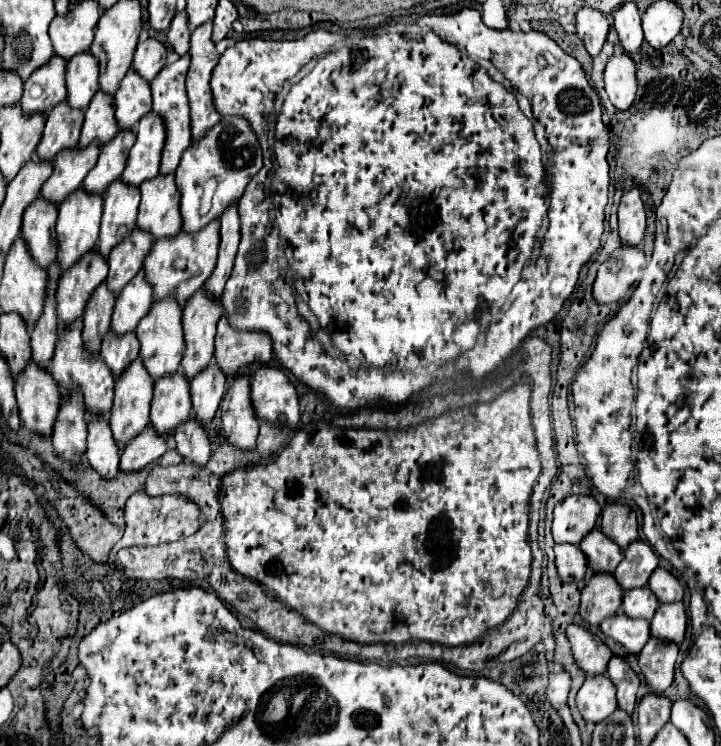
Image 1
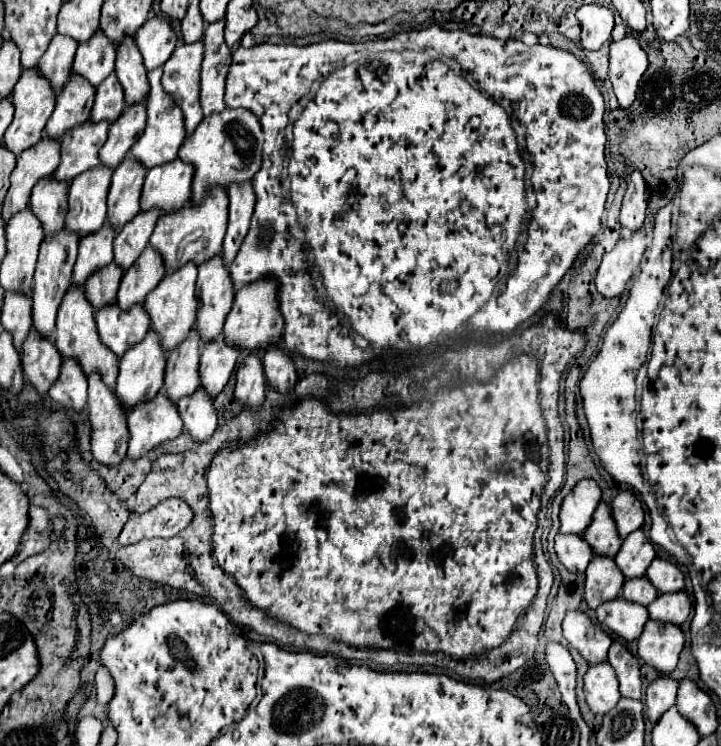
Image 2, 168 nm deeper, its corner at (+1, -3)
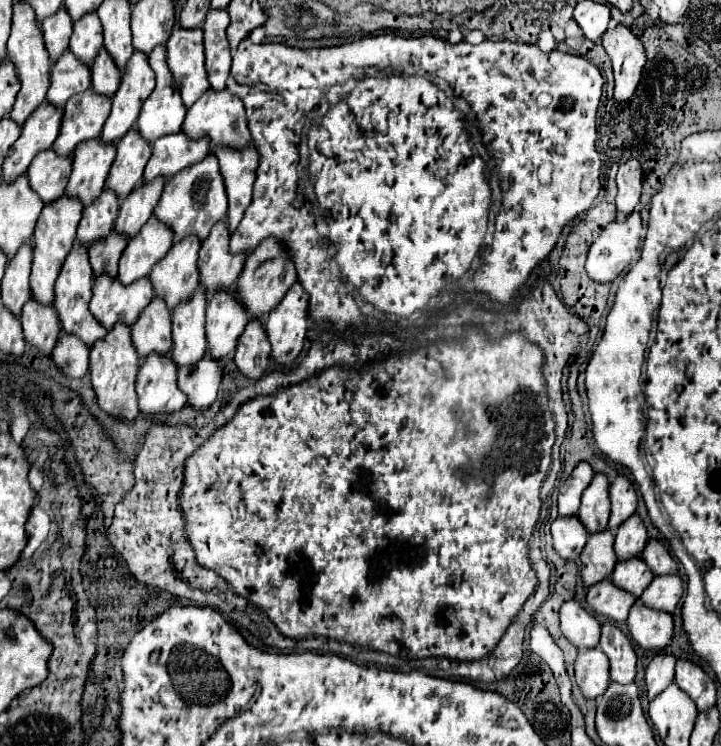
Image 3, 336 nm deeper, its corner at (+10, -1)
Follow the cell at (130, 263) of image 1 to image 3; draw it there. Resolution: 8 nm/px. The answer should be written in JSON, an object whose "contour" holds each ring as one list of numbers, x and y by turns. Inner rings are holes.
{"contour":[[150,181,150,185,136,187,134,193,130,193,122,201,120,215,114,223,114,229,126,233,128,237,134,237,140,231,140,227,152,217,152,211,160,201,164,183,166,181]]}

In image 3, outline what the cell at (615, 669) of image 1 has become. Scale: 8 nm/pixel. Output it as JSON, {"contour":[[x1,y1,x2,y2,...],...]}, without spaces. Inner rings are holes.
{"contour":[[604,623,598,647,610,659,610,679,616,683,632,683,636,677,638,655,630,637,618,625]]}

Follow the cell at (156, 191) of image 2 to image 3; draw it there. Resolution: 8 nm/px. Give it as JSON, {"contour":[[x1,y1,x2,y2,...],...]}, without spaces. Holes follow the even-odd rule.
{"contour":[[172,133,154,141,154,153,144,169,144,181,154,177,172,177,188,165,202,161,208,145,206,141,186,141,186,133]]}

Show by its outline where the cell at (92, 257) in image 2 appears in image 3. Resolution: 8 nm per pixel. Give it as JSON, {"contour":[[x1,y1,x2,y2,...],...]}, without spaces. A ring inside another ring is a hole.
{"contour":[[104,187,98,201,94,201,94,205,88,205,82,213,76,237,78,243,92,245,96,239,106,237,118,217,118,207,118,197,114,197,114,193,110,193,110,189]]}

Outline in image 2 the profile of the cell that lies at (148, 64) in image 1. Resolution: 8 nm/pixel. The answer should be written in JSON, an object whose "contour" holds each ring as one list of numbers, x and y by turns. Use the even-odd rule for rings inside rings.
{"contour":[[151,17,135,35,135,45,139,47,145,69,153,71,163,67,163,63,171,57,177,45,177,37,165,19]]}

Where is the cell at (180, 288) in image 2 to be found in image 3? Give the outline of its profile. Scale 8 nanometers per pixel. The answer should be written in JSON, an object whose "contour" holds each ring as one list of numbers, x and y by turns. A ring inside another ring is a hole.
{"contour":[[186,237,186,241,174,243,150,273,154,295,162,297,170,309,190,297,198,285,198,249,198,237]]}

